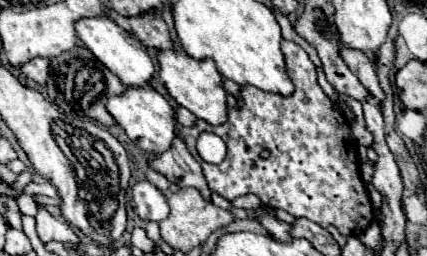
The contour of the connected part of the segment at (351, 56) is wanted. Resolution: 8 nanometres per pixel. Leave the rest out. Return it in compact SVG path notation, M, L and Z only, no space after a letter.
M339 45L339 55L341 59L345 61L345 65L359 77L359 81L369 89L369 93L383 101L383 91L379 87L379 81L377 81L377 75L375 75L375 67L373 67L373 61L359 49L351 49L347 45Z

